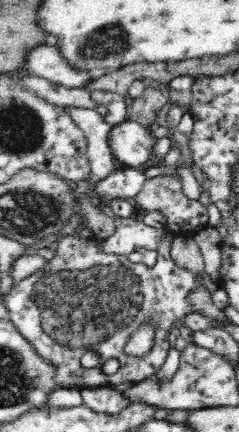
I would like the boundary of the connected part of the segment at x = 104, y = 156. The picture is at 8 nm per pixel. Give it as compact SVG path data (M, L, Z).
M67 106L75 125L83 130L86 136L87 157L91 163L91 174L94 180L105 180L119 170L127 170L125 163L115 157L111 147L111 132L114 130L97 109L75 108Z

